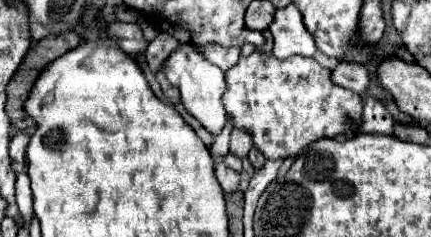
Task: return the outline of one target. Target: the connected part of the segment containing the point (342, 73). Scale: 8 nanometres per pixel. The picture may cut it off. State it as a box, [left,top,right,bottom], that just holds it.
[334,63,370,95]

